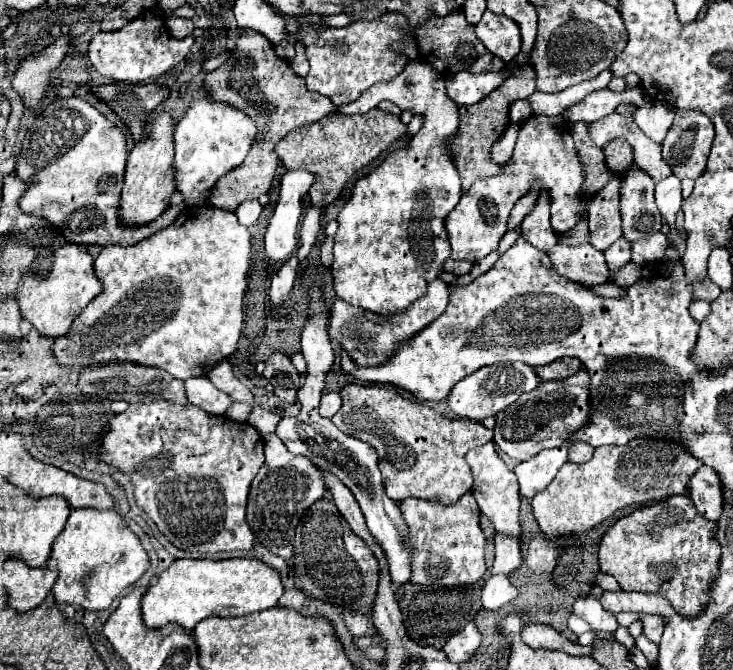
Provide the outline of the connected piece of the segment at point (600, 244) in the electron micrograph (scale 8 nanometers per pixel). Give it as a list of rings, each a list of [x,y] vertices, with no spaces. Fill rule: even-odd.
[[[614,178],[588,202],[590,244],[602,252],[620,238],[620,214],[616,214],[618,192],[620,180]]]

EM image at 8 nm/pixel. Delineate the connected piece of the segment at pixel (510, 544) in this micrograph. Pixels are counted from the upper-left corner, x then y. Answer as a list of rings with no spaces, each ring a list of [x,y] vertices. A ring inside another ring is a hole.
[[[496,536],[496,558],[494,558],[494,566],[490,572],[492,574],[510,574],[520,564],[522,564],[522,554],[520,554],[518,540]]]

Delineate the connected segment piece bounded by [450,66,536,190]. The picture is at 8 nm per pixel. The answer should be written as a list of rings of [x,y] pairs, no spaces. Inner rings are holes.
[[[520,66],[520,70],[516,70],[516,74],[512,74],[512,78],[508,78],[508,82],[504,82],[504,86],[500,86],[500,90],[494,90],[488,98],[482,98],[478,104],[460,108],[460,124],[458,124],[454,138],[450,140],[450,152],[452,152],[454,164],[456,164],[460,178],[462,178],[462,190],[470,190],[470,186],[480,178],[500,176],[504,172],[500,164],[492,162],[492,156],[490,156],[492,144],[506,130],[510,104],[516,98],[526,98],[534,92],[536,92],[534,68],[532,66]]]

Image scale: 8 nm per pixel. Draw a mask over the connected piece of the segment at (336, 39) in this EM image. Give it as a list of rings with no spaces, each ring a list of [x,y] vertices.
[[[386,14],[380,22],[352,22],[344,28],[326,28],[308,22],[308,18],[300,20],[296,40],[304,44],[306,58],[310,62],[310,72],[306,76],[308,88],[330,98],[334,106],[354,102],[364,90],[378,82],[390,82],[404,70],[408,58],[400,52],[392,52],[392,44],[404,38],[414,36],[414,30],[404,26],[404,18],[400,14]]]

